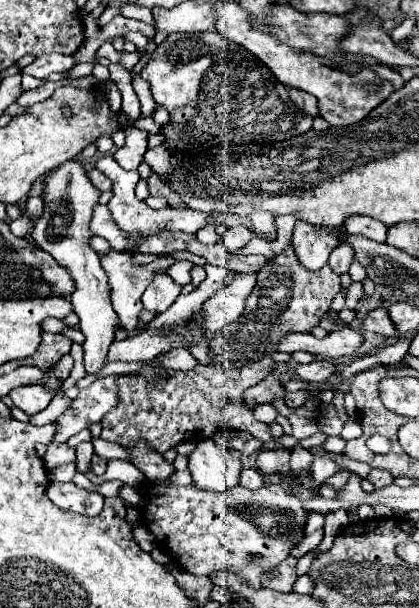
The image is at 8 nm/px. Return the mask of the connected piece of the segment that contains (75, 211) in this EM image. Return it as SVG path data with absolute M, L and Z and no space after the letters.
M69 159L61 163L57 169L49 171L45 181L43 181L43 215L35 221L31 237L35 243L51 253L55 261L59 261L63 267L71 269L71 277L75 277L77 289L71 295L73 311L79 315L81 331L87 337L83 343L85 349L85 369L87 373L99 373L103 365L107 363L107 349L113 343L117 325L119 325L119 315L115 313L109 297L109 285L107 285L107 275L99 263L97 253L89 247L89 239L93 233L89 231L89 223L93 217L93 209L99 205L99 195L101 191L91 183L87 177L85 165L77 159Z

